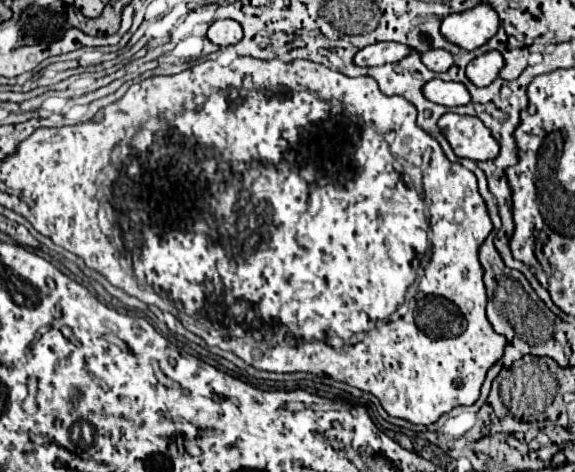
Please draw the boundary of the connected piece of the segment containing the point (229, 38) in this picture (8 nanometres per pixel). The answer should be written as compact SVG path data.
M217 19L211 27L209 27L209 33L207 33L209 41L213 41L215 45L219 47L225 47L225 45L233 45L237 41L241 41L243 37L243 29L237 21L233 19Z

